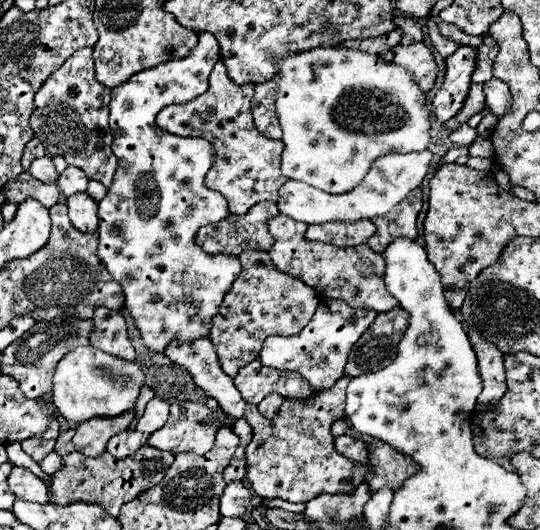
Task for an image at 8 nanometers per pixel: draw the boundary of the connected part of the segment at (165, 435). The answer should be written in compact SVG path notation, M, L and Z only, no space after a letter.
M178 402L178 404L170 406L170 416L168 416L166 426L160 428L158 432L150 434L148 446L154 446L158 450L168 450L172 454L194 452L198 456L204 456L208 450L214 448L218 428L232 426L234 422L236 422L236 418L224 414L220 408L218 408L218 412L214 412L214 410L210 410L208 406L204 406L200 402Z

